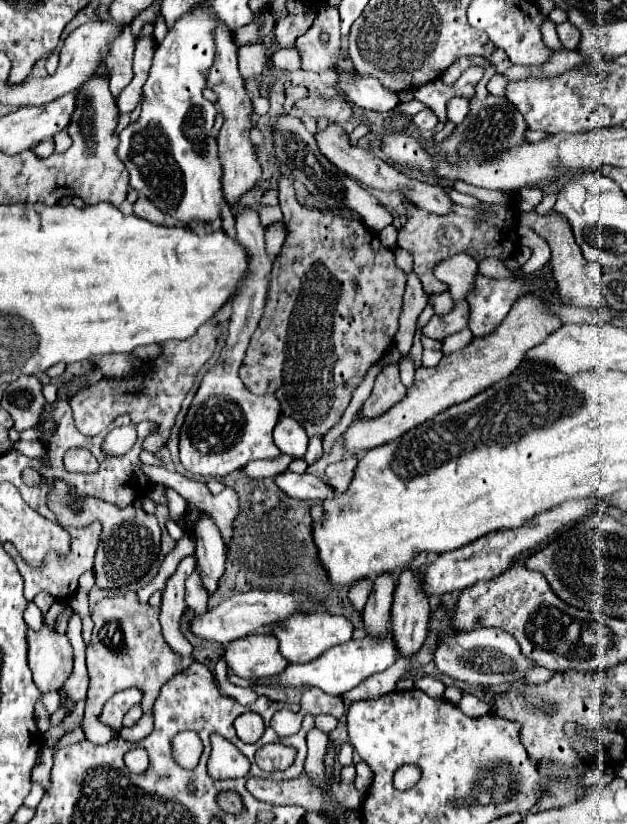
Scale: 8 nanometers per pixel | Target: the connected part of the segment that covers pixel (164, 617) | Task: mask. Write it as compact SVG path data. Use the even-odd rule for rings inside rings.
M195 555L183 557L177 571L169 577L169 581L165 585L163 605L161 605L161 615L159 615L163 639L179 655L191 655L193 653L191 643L185 639L185 635L181 633L181 627L179 627L181 615L185 611L185 601L183 601L185 581L193 573L193 569L195 569Z

